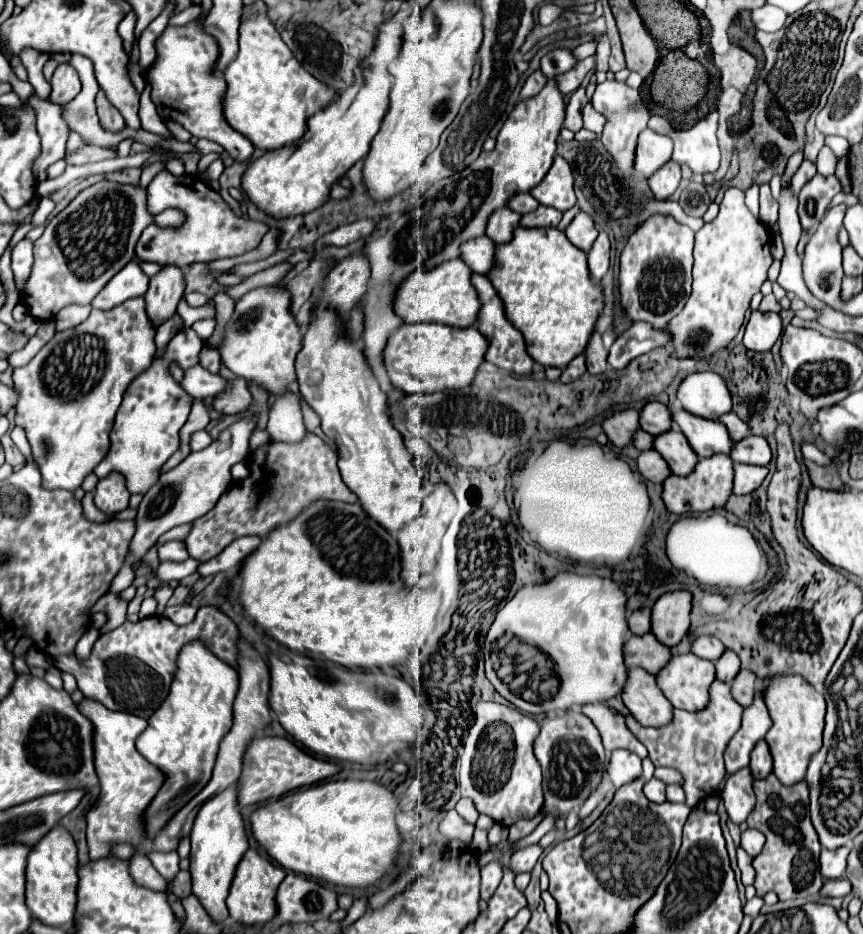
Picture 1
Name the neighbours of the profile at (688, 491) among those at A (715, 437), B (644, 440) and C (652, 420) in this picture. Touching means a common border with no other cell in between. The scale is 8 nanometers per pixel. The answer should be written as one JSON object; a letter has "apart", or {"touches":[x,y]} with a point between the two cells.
{"A":{"touches":[714,455]},"B":"apart","C":"apart"}

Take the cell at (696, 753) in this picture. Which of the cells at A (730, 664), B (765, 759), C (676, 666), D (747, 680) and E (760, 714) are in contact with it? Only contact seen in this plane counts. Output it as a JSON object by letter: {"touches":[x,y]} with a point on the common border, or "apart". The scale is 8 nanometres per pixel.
{"A":{"touches":[723,681]},"B":"apart","C":{"touches":[699,709]},"D":{"touches":[735,698]},"E":{"touches":[729,742]}}

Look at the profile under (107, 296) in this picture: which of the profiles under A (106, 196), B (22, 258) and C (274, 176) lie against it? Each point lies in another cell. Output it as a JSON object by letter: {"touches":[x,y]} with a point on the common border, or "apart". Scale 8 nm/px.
{"A":{"touches":[109,280]},"B":"apart","C":"apart"}

